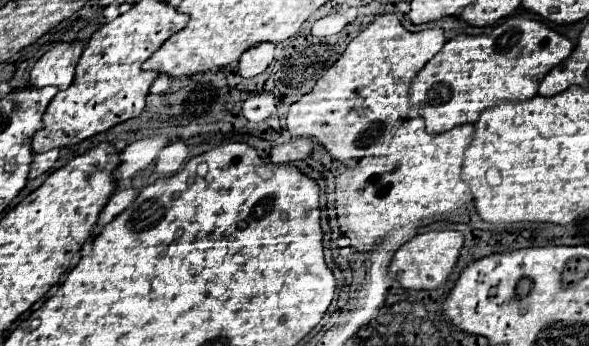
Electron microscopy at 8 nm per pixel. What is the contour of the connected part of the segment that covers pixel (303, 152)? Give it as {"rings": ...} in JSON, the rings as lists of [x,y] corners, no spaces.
{"rings":[[[296,138],[286,144],[272,144],[270,162],[272,164],[288,164],[296,160],[304,160],[312,154],[312,142],[306,138]]]}

